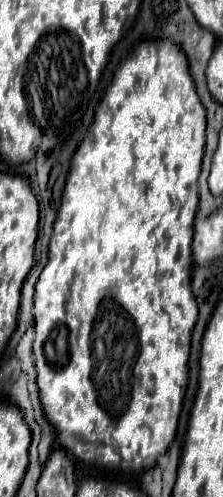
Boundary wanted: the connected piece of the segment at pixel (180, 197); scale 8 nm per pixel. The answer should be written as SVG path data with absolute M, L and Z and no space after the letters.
M170 38L164 40L144 40L134 46L134 50L122 60L106 88L100 104L94 110L94 120L84 134L80 146L70 160L70 172L66 178L62 204L54 222L54 230L48 246L48 264L44 266L34 294L34 360L38 374L38 392L46 418L58 432L60 446L82 462L90 462L108 472L142 472L156 464L156 458L164 454L176 434L178 416L188 384L188 352L192 328L198 320L198 302L192 294L190 274L192 274L192 224L198 208L198 176L204 154L204 132L206 114L204 106L196 94L196 86L188 72L188 58L178 44Z

